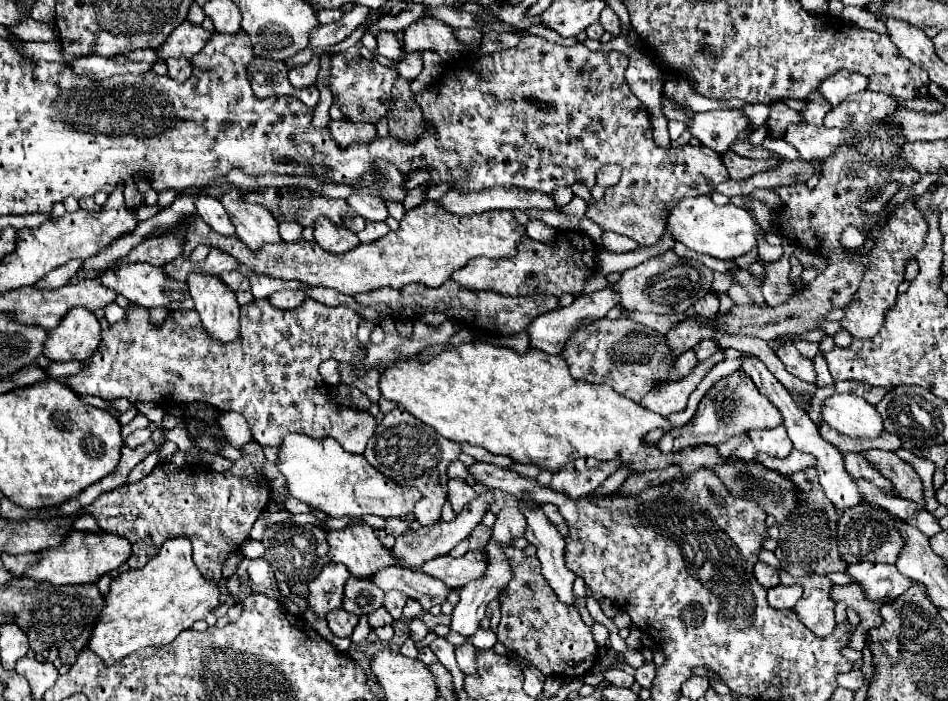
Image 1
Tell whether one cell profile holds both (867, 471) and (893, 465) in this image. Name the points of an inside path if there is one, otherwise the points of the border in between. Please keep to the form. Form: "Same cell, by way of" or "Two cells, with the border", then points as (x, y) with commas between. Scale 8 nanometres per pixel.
Two cells, with the border (860, 453), (869, 461), (869, 464), (872, 464), (886, 479), (891, 481), (895, 492)

